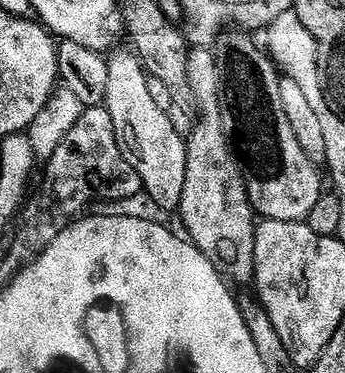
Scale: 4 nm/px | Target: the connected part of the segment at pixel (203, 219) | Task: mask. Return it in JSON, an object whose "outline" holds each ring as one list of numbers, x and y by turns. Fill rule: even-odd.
{"outline":[[196,48,191,51,188,67,190,84,194,88,200,110,200,123,187,135,188,163,186,188,182,192,178,217,188,229,187,237,193,246,208,257,225,279,251,283,256,276,254,240,258,225,240,165,228,145,220,115,220,73,216,70,213,51]]}

